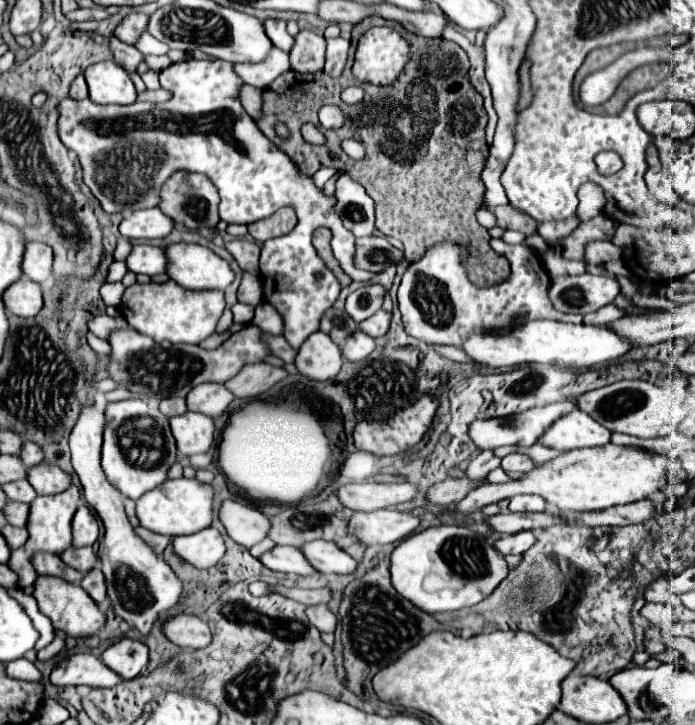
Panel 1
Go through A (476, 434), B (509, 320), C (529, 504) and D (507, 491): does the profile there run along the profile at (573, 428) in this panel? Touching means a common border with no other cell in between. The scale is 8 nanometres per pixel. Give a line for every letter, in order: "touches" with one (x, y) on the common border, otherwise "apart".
A: touches (555, 421)
B: apart
C: apart
D: touches (584, 447)

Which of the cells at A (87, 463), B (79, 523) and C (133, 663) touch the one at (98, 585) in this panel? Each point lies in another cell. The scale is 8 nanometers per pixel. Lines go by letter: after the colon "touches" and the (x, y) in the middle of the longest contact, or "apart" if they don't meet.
A: touches (104, 581)
B: apart
C: apart

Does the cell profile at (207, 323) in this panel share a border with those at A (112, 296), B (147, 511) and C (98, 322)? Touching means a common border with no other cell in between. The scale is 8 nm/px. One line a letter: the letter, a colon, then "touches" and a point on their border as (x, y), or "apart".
A: touches (121, 297)
B: apart
C: touches (125, 320)

